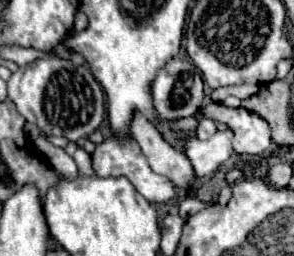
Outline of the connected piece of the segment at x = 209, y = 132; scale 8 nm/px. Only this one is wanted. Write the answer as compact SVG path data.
M207 118L201 120L199 126L197 126L197 130L195 130L195 134L197 134L199 140L207 140L207 138L211 138L215 132L217 132L215 122L213 122L213 120L207 120Z

